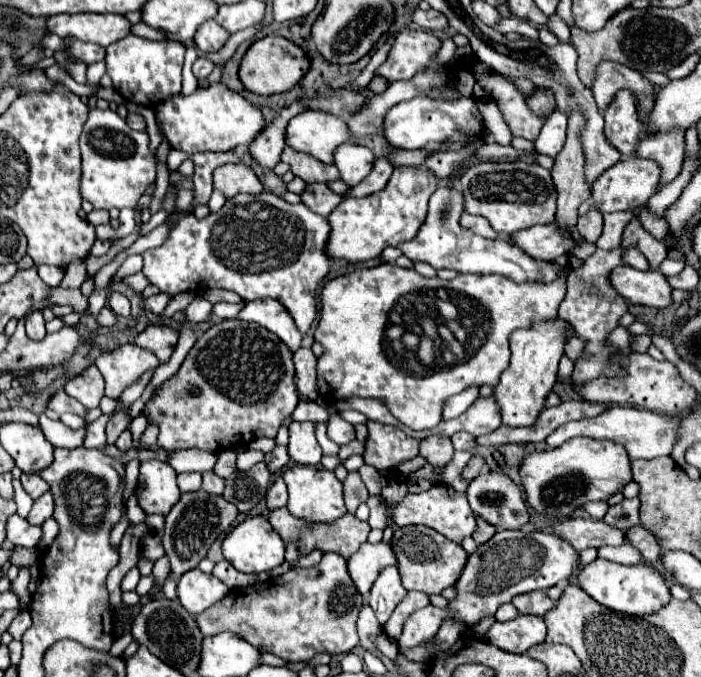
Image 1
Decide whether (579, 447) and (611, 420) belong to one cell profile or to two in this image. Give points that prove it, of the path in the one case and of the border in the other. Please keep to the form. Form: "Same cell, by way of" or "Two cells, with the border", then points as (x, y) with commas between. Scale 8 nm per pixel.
Two cells, with the border (547, 448), (558, 448), (576, 437), (611, 440), (611, 442), (616, 442), (623, 446), (627, 451), (630, 461)

